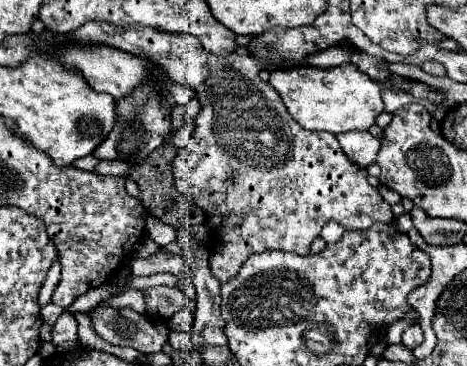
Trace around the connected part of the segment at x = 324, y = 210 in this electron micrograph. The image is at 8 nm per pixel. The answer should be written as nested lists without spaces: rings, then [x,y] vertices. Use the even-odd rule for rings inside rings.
[[[85,23],[67,37],[79,39],[79,43],[107,43],[107,47],[119,47],[135,57],[151,59],[171,81],[187,85],[195,91],[201,103],[197,127],[191,143],[179,149],[173,173],[177,189],[189,193],[207,215],[207,223],[213,233],[211,271],[221,283],[235,279],[241,265],[251,255],[267,249],[307,255],[313,239],[321,233],[327,221],[337,221],[345,229],[367,229],[375,223],[393,223],[395,215],[391,205],[381,197],[377,187],[367,183],[365,167],[347,159],[335,135],[327,131],[307,131],[291,119],[281,95],[259,77],[259,73],[265,71],[265,65],[261,65],[247,47],[237,47],[229,57],[217,57],[207,53],[193,35],[161,33],[151,27],[115,29],[109,23]],[[229,175],[235,177],[233,183],[227,181]]]

